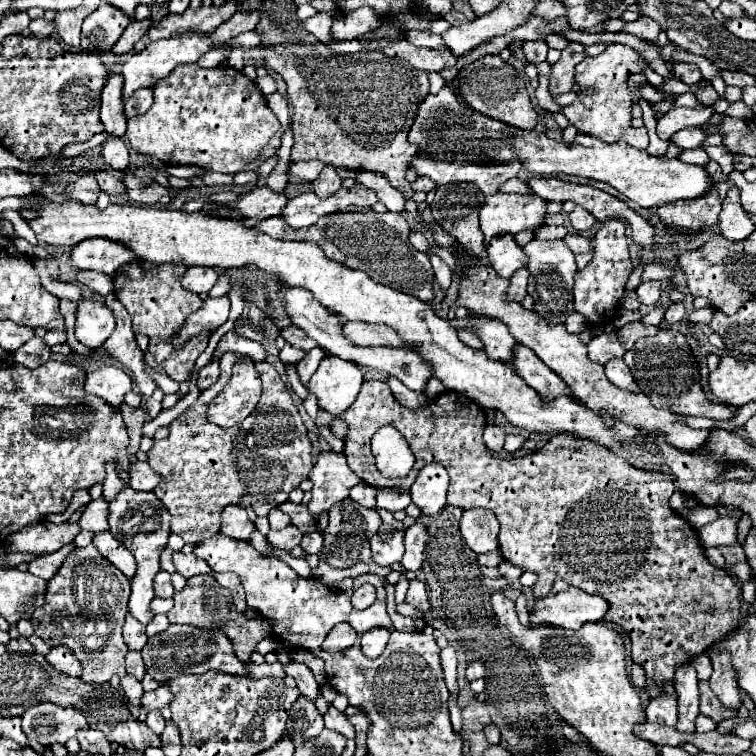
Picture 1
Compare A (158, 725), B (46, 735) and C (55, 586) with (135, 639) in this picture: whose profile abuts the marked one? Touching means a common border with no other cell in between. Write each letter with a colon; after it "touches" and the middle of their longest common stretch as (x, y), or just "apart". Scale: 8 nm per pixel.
A: apart
B: apart
C: touches (122, 633)

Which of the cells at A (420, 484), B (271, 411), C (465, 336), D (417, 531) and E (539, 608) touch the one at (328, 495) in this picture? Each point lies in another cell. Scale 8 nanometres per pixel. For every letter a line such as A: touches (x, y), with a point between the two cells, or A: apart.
A: apart
B: touches (311, 469)
C: apart
D: apart
E: apart

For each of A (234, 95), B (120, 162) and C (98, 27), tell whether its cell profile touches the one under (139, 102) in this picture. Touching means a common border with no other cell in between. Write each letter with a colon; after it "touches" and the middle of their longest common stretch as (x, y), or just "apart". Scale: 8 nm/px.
A: touches (148, 109)
B: apart
C: apart

